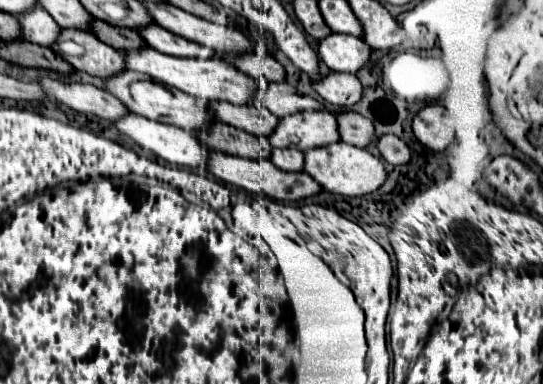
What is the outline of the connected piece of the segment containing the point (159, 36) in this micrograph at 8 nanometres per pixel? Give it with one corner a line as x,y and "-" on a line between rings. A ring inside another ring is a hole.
148,25
146,29
140,31
140,35
144,37
144,41
154,47
156,51
162,51
164,55
178,55
178,57
200,57
200,59
210,59
216,56
215,51
186,41
184,37
178,37
166,29
162,29
160,25

